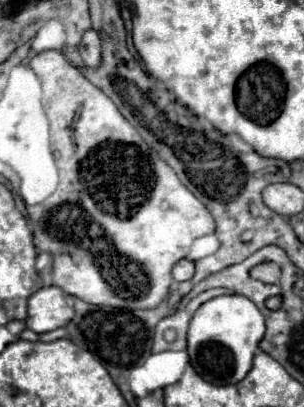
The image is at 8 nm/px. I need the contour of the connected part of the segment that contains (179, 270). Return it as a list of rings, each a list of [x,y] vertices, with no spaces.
[[[181,259],[181,261],[173,267],[173,279],[175,279],[175,281],[187,281],[187,279],[193,277],[193,273],[195,273],[195,265],[193,265],[191,261],[187,261],[187,259]]]

